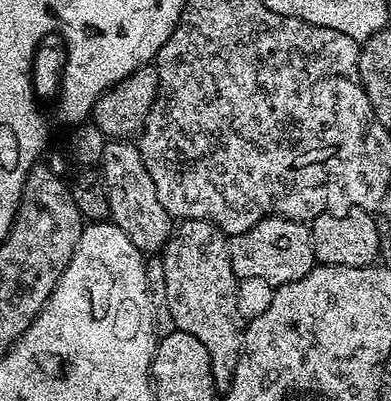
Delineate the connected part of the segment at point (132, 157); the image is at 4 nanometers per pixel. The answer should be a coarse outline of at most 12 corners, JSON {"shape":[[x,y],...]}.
{"shape":[[107,140],[100,172],[113,224],[143,254],[165,250],[172,218],[141,148]]}

